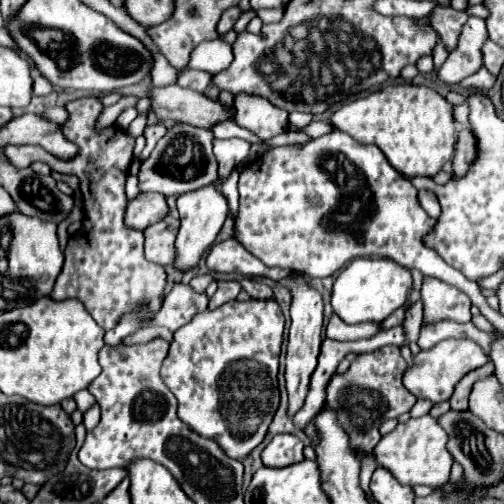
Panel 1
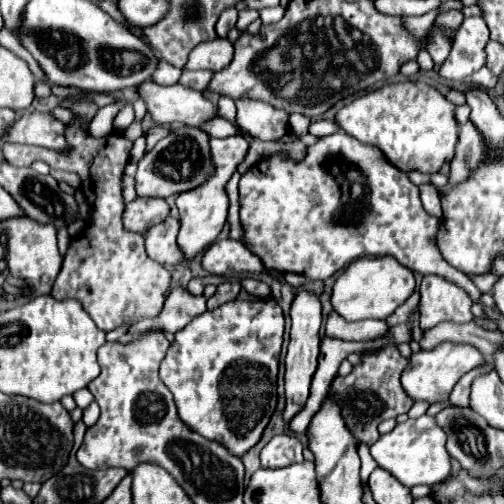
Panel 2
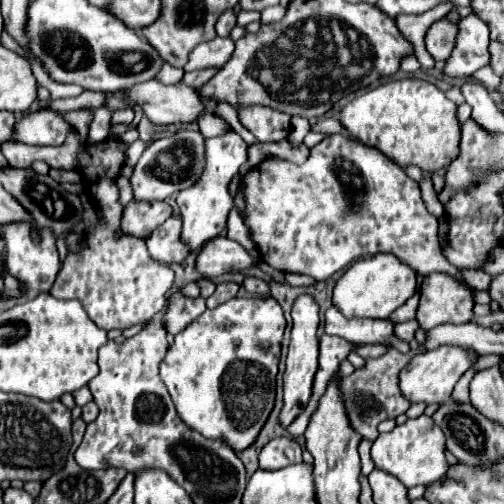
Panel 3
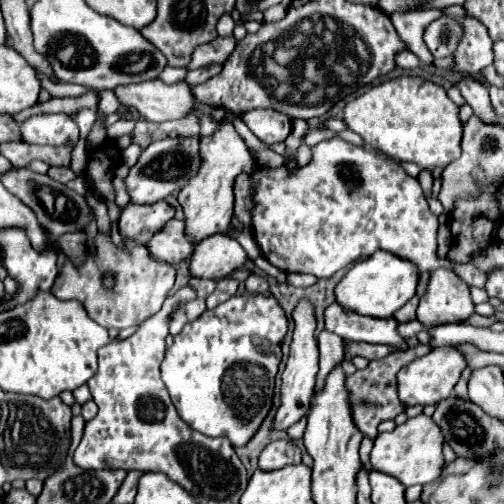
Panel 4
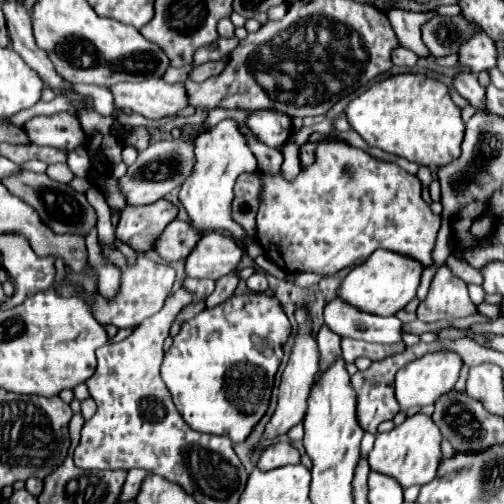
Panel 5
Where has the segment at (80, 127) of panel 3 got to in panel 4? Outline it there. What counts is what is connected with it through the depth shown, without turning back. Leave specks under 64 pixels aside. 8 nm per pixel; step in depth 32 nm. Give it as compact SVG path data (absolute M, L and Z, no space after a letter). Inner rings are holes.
M78 110L76 114L72 114L74 116L74 120L76 120L76 124L80 126L80 144L84 144L84 140L86 140L86 136L90 134L90 130L92 130L92 126L96 124L96 120L98 120L98 112L96 110Z

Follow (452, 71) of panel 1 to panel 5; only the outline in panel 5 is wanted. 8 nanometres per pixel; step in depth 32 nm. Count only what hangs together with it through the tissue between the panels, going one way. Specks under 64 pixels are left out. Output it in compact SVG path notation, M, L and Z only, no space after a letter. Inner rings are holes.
M482 32L474 38L468 40L468 44L464 42L460 48L460 56L458 62L472 72L480 72L486 68L494 68L498 60L498 52L496 52L496 44ZM474 64L474 66L472 66Z

